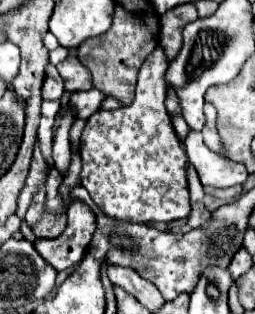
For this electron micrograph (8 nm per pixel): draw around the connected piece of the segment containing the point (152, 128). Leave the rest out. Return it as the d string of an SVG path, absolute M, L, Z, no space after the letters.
M158 44L158 48L140 68L136 98L132 104L118 110L96 112L92 118L88 118L80 136L80 182L90 192L92 200L112 218L150 224L152 220L172 222L188 218L190 214L190 192L186 178L188 158L164 106L166 68L168 58L164 48Z

